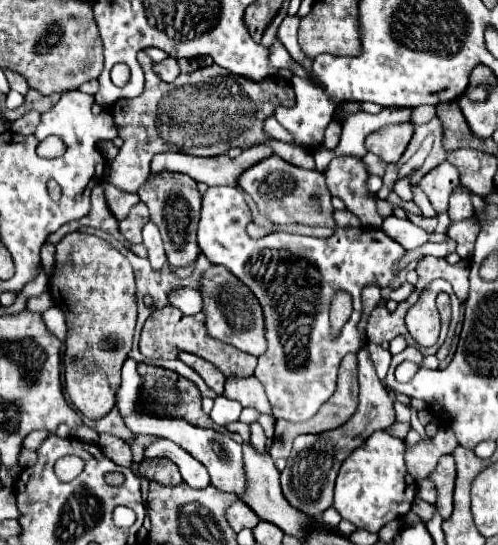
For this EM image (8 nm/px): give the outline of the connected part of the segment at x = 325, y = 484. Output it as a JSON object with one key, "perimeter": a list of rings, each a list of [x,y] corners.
{"perimeter":[[[366,286],[362,290],[362,318],[358,322],[358,332],[364,334],[362,338],[362,346],[356,352],[358,358],[358,380],[360,380],[360,404],[358,410],[354,412],[354,416],[340,428],[322,432],[322,434],[302,434],[296,436],[294,446],[292,446],[292,454],[288,458],[288,466],[282,470],[282,492],[286,496],[286,500],[300,512],[310,514],[310,516],[318,516],[322,514],[326,508],[332,506],[332,494],[334,494],[334,480],[338,476],[338,470],[342,466],[342,462],[348,458],[348,454],[358,448],[358,444],[362,444],[366,440],[366,436],[370,436],[376,430],[384,430],[386,426],[390,426],[394,422],[394,408],[392,408],[392,398],[388,394],[388,390],[382,386],[380,378],[376,376],[374,364],[370,360],[370,352],[368,352],[368,340],[366,340],[366,324],[370,318],[370,312],[378,306],[378,302],[382,300],[380,296],[380,288],[378,286]]]}

